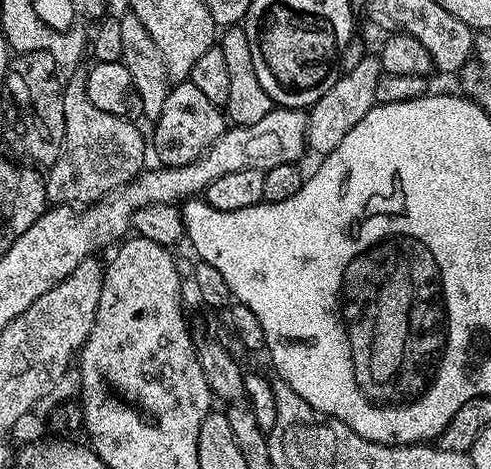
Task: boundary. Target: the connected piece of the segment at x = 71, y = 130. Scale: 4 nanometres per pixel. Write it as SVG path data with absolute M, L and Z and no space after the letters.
M82 76L75 77L66 82L63 90L63 110L65 111L65 135L61 145L61 155L50 166L46 174L47 199L52 206L74 205L86 207L94 205L96 201L111 196L112 193L120 190L123 186L138 177L144 168L143 160L149 157L149 145L143 142L143 133L134 124L134 120L109 115L100 111L94 106L87 94L87 83Z

